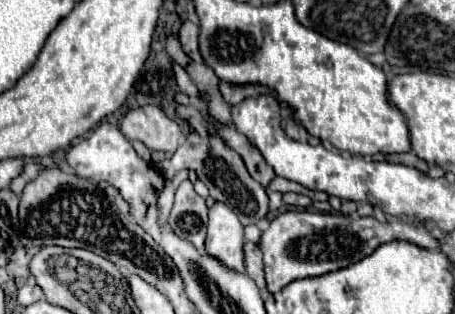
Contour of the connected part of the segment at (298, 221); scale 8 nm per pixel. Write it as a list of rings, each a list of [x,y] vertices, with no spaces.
[[[285,211],[277,215],[269,229],[261,231],[259,247],[263,251],[265,281],[269,293],[279,293],[287,283],[303,277],[317,277],[351,263],[361,261],[365,255],[373,253],[381,243],[389,241],[409,241],[423,249],[435,251],[439,247],[431,233],[413,223],[379,223],[375,217],[351,219],[347,215],[333,213],[311,213],[311,211]]]

